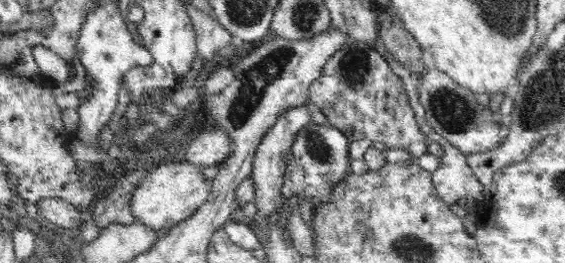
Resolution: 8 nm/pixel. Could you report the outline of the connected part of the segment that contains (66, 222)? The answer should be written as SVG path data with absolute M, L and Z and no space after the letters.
M48 198L36 203L38 216L48 219L48 223L54 223L64 229L80 229L80 210L77 210L69 201L60 198Z

